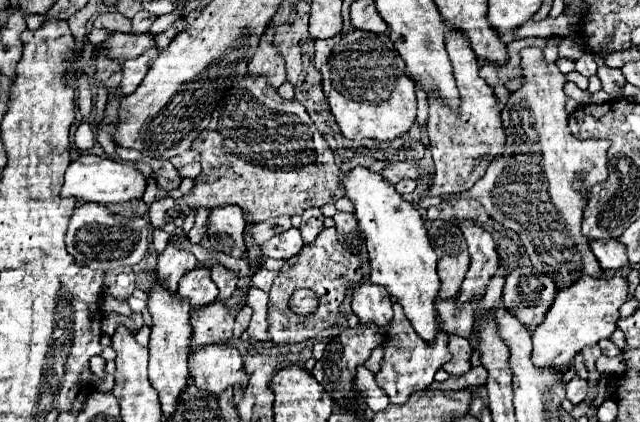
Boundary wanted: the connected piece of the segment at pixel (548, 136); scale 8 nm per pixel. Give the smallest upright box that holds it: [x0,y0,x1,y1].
[461,46,611,288]

